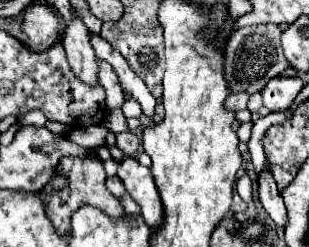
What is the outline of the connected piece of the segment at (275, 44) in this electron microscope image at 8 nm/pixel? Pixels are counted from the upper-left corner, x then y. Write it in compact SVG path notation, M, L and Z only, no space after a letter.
M277 24L237 28L227 40L225 48L225 78L231 92L243 90L247 94L255 94L257 90L263 90L271 78L279 76L283 70L289 68L289 62L285 60L281 50L281 30Z

